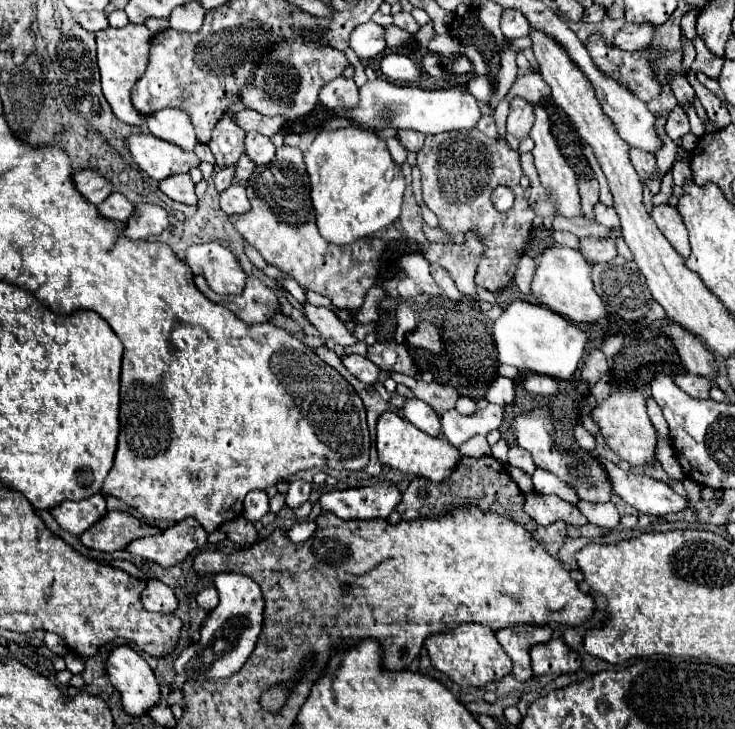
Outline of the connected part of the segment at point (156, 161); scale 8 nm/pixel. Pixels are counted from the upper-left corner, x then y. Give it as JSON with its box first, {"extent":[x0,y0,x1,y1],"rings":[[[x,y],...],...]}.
{"extent":[126,133,200,181],"rings":[[[138,133],[128,137],[126,147],[134,163],[154,181],[162,181],[176,173],[188,173],[200,163],[196,153],[182,151],[180,147],[162,141],[150,133]]]}

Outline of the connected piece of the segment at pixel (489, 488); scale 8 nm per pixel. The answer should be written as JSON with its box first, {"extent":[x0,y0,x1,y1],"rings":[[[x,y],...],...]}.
{"extent":[387,457,566,557],"rings":[[[462,457],[460,463],[456,465],[454,473],[442,483],[434,483],[434,481],[428,481],[424,477],[414,477],[410,481],[408,489],[402,493],[400,505],[396,505],[396,509],[389,515],[387,521],[396,524],[402,519],[434,517],[434,515],[448,513],[454,507],[468,507],[468,505],[476,505],[482,511],[490,511],[490,513],[502,513],[502,515],[510,517],[512,521],[524,525],[534,535],[534,539],[546,547],[546,551],[552,557],[558,555],[558,549],[566,541],[566,523],[564,521],[556,521],[548,527],[542,527],[542,525],[536,525],[524,513],[524,509],[522,509],[524,507],[524,493],[518,489],[518,485],[512,481],[512,477],[506,473],[506,467],[494,457],[482,457],[482,459]]]}

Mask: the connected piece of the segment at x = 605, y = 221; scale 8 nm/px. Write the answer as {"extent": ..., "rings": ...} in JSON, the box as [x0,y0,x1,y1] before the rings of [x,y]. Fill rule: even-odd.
{"extent":[594,203,620,229],"rings":[[[596,203],[594,207],[594,219],[610,229],[618,227],[620,225],[620,219],[618,219],[618,213],[614,211],[614,207],[606,207],[604,203]]]}

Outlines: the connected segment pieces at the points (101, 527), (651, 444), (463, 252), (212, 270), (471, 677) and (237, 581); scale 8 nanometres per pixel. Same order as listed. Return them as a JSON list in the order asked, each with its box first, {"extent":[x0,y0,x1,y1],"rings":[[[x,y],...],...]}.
[{"extent":[82,511,158,553],"rings":[[[108,511],[96,525],[92,525],[84,535],[82,541],[94,549],[114,553],[126,549],[134,539],[156,535],[158,527],[152,527],[130,513],[124,511]]]},{"extent":[592,389,656,465],"rings":[[[614,389],[608,399],[598,403],[592,411],[592,421],[598,425],[600,435],[606,445],[630,465],[650,465],[654,463],[656,431],[646,415],[646,397],[638,389]]]},{"extent":[420,237,484,297],"rings":[[[468,237],[464,245],[424,243],[420,251],[430,263],[442,265],[452,275],[462,295],[476,297],[474,273],[476,273],[476,267],[478,267],[478,261],[484,249],[474,237]]]},{"extent":[184,243,246,295],"rings":[[[202,243],[190,245],[186,249],[184,263],[202,275],[208,285],[220,295],[240,295],[246,283],[246,273],[240,267],[236,255],[222,247],[220,243]]]},{"extent":[426,623,512,687],"rings":[[[462,623],[450,633],[428,637],[426,649],[430,655],[432,667],[446,673],[458,685],[484,687],[490,681],[500,681],[504,675],[512,671],[512,661],[496,641],[494,631],[480,623]]]},{"extent":[174,573,264,679],"rings":[[[218,573],[214,577],[214,583],[220,593],[220,603],[202,625],[202,641],[198,641],[196,645],[192,643],[174,661],[176,673],[186,679],[230,677],[246,663],[246,659],[254,651],[254,645],[262,629],[262,613],[264,613],[262,591],[254,581],[250,581],[250,577],[240,573]]]}]

